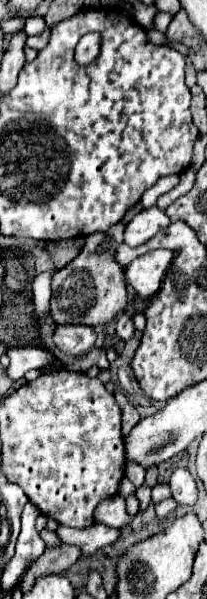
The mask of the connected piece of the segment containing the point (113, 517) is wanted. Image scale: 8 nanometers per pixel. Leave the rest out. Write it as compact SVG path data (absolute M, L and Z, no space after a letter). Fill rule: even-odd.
M121 495L99 503L97 509L95 509L95 521L97 523L105 523L105 525L111 525L115 529L119 529L123 525L129 525L131 519L133 517L127 515L127 511L125 511L125 499Z

